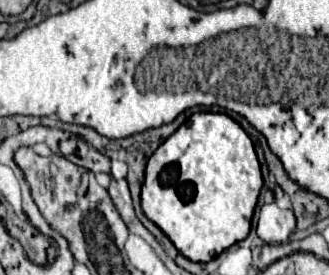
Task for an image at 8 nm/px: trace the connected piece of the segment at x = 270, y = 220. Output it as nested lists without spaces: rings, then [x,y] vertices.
[[[274,203],[265,204],[260,210],[256,232],[266,243],[283,243],[294,231],[293,223],[293,217],[282,218],[282,214],[276,214]]]

